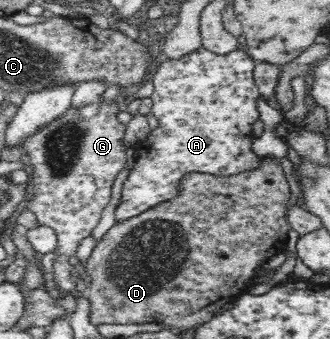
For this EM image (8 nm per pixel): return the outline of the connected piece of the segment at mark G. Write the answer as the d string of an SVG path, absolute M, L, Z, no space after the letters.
M98 99L79 108L71 105L64 115L48 122L20 141L19 147L30 157L29 165L32 166L33 172L31 181L33 181L34 196L27 201L28 208L36 214L40 226L51 227L56 232L56 258L52 268L54 281L64 295L75 293L76 285L80 281L78 271L70 263L70 259L74 257L76 251L85 249L85 246L90 243L92 230L98 225L102 211L112 201L112 183L116 181L116 175L126 167L124 149L126 126L118 121L118 113L120 113L120 107L116 100L106 103Z

